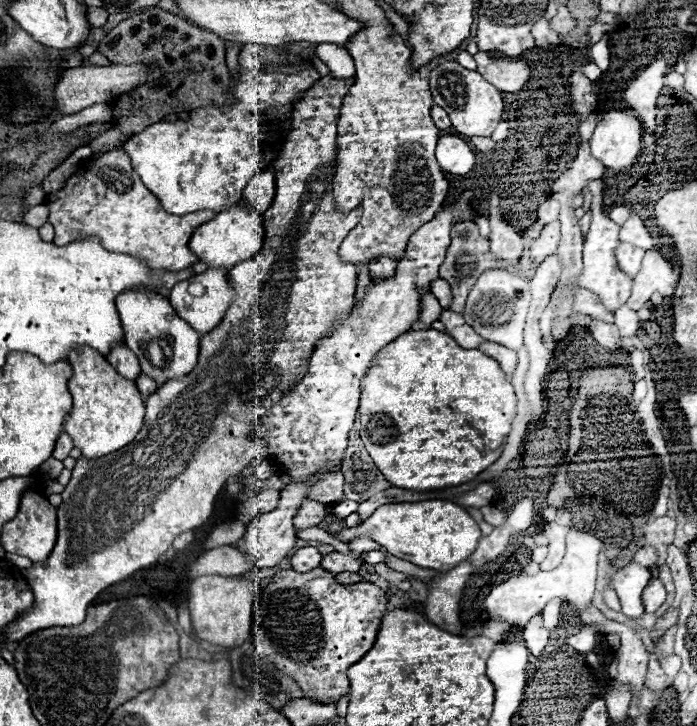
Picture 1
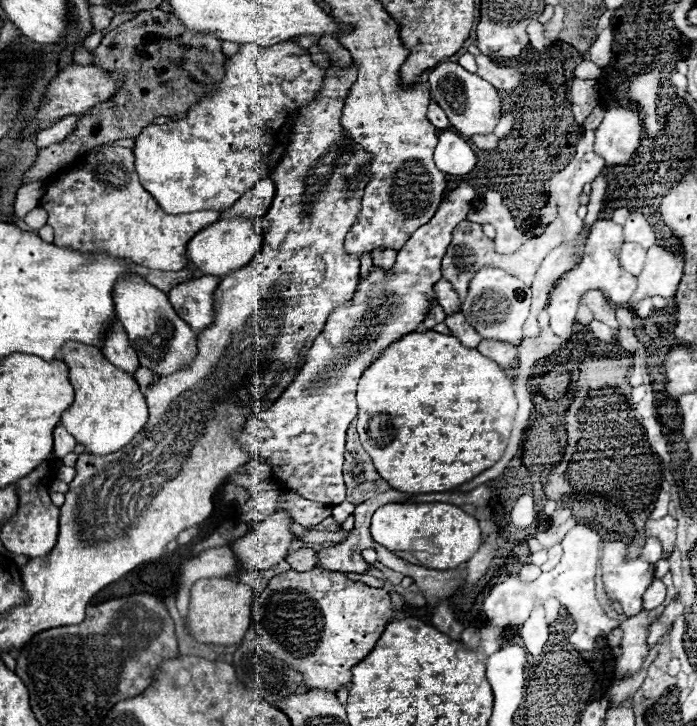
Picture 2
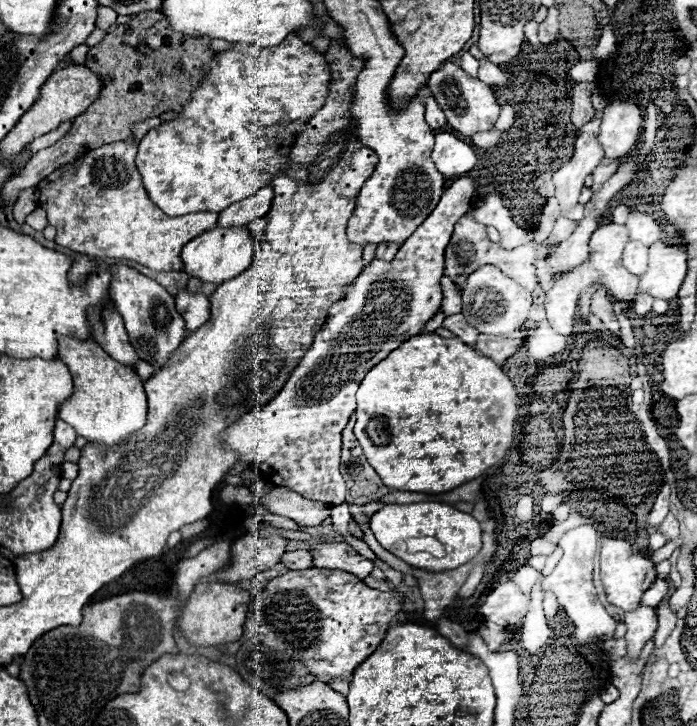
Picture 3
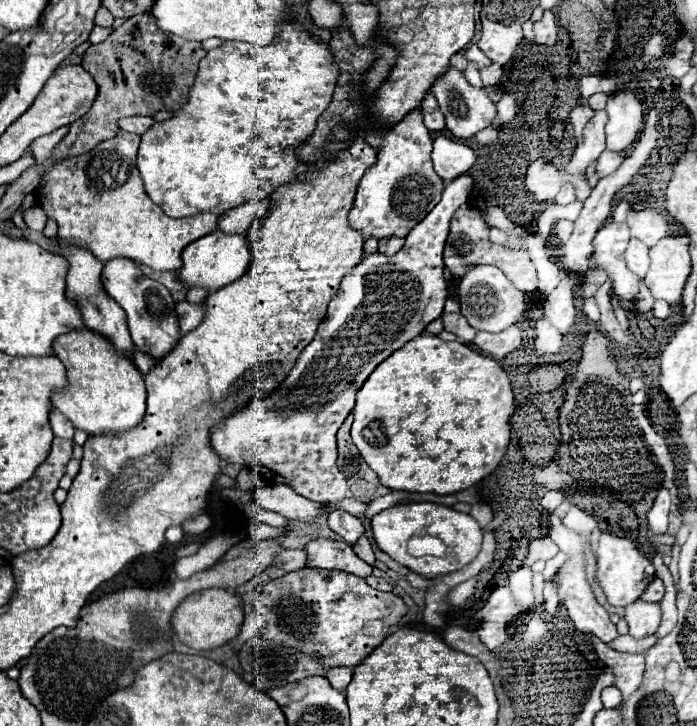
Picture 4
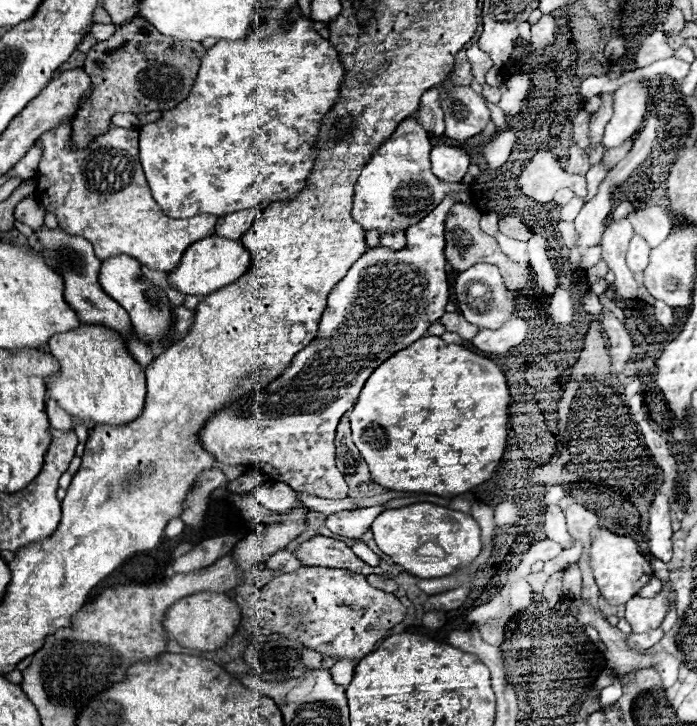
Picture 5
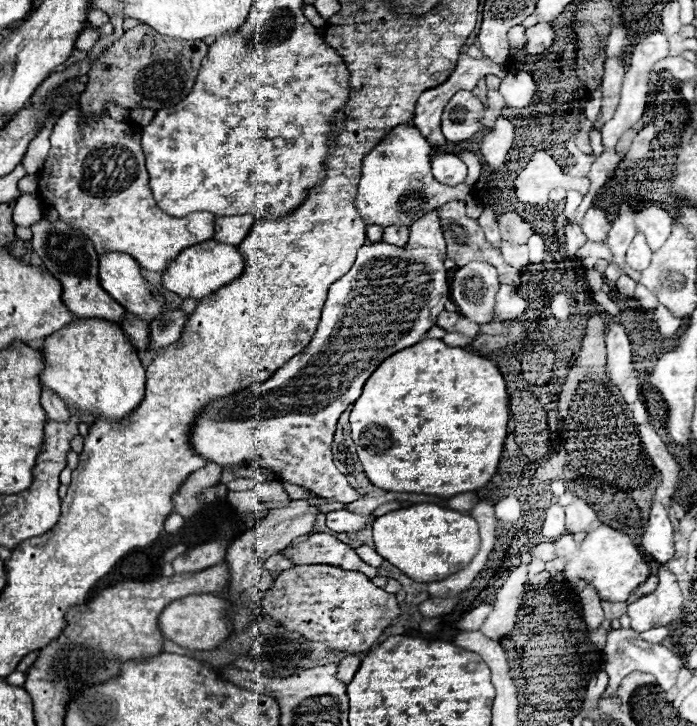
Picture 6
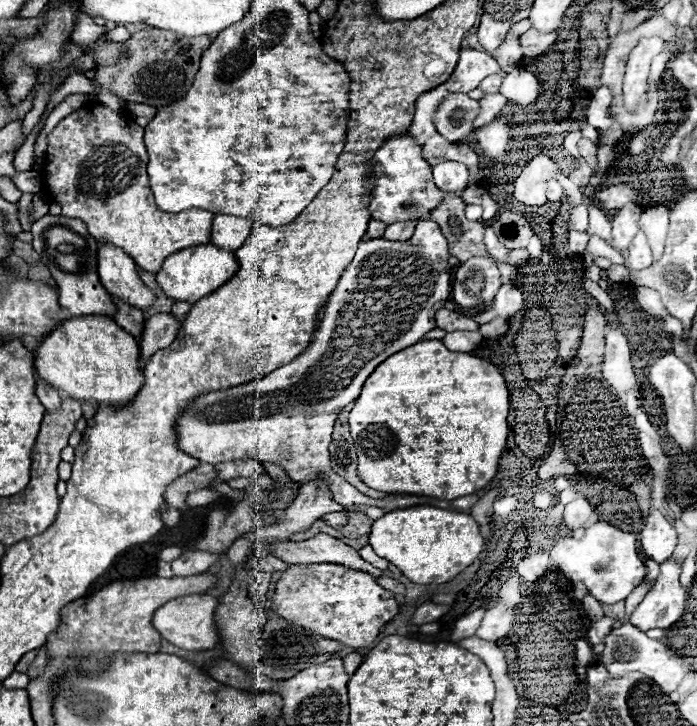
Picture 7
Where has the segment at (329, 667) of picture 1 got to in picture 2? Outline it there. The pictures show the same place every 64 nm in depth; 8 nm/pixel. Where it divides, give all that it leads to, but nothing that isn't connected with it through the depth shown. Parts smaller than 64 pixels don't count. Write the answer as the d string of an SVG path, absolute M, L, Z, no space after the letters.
M312 568L308 572L288 570L280 576L274 576L268 588L256 596L252 620L254 620L258 646L266 652L272 652L274 658L288 664L290 668L302 672L306 688L336 692L342 684L348 684L352 680L352 672L350 672L352 666L362 662L366 654L374 650L392 614L394 614L394 606L386 590L370 588L362 582L350 580L342 572Z

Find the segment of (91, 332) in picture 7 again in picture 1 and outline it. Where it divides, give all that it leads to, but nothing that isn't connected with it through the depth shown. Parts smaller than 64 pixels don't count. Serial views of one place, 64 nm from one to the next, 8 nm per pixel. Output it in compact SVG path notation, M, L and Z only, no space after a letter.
M74 346L74 350L70 350L70 354L66 356L66 362L70 362L72 370L74 370L72 378L68 380L68 388L74 398L74 406L64 420L64 430L72 436L74 446L80 448L82 456L86 456L86 458L100 458L100 456L106 456L106 454L116 452L122 446L130 444L136 438L136 434L140 432L142 422L144 422L144 414L146 414L144 400L142 400L142 394L136 388L136 384L130 380L124 380L106 362L106 358L100 356L98 350L90 350L90 346Z

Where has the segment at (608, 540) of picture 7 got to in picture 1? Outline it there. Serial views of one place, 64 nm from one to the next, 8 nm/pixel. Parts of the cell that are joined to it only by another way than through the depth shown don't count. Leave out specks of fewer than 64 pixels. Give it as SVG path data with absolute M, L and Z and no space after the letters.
M610 544L606 550L606 558L610 562L608 582L616 590L618 598L622 602L622 614L626 614L630 618L640 618L644 614L644 606L642 606L640 596L652 578L650 568L640 566L640 564L628 564L628 566L616 568L614 560L618 558L618 554L620 554L620 546Z

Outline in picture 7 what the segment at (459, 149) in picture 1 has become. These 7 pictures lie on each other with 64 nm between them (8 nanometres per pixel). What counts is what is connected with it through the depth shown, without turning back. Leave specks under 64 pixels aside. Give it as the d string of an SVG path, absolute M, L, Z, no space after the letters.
M440 162L434 170L434 182L440 190L462 192L468 188L468 168L460 162Z

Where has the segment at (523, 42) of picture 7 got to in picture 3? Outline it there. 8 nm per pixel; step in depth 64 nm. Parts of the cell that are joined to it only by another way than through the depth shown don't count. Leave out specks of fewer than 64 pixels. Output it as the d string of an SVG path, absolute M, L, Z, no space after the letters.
M550 8L544 22L538 26L538 40L542 44L552 44L558 38L558 8Z

